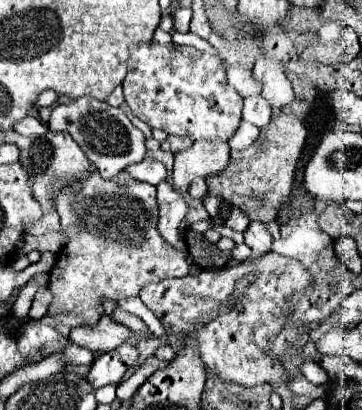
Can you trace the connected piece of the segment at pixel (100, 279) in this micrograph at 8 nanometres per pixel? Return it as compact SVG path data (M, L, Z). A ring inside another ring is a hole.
M97 171L89 179L75 181L55 197L61 227L69 233L69 243L57 257L49 275L53 301L49 309L73 313L95 325L103 315L101 299L123 299L139 295L141 287L167 277L185 277L187 253L177 251L157 231L155 187L133 181L125 173L105 181Z

